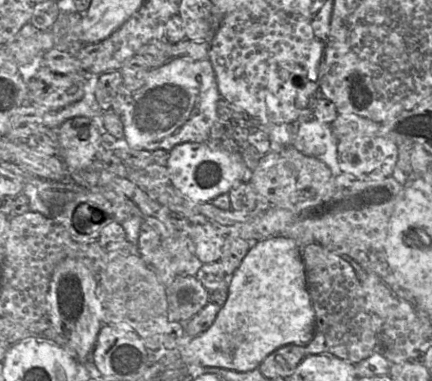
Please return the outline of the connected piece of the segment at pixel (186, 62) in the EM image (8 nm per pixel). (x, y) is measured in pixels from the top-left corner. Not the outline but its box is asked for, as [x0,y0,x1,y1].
[119,59,220,152]

